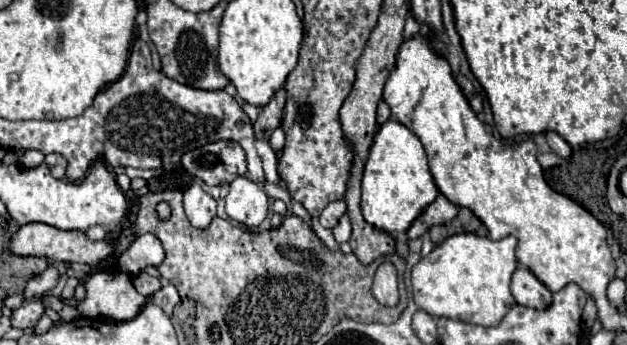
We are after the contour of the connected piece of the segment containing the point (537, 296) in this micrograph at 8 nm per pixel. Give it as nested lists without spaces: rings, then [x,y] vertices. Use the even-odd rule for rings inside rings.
[[[517,268],[511,282],[511,294],[517,304],[545,310],[551,304],[551,292],[527,268]]]

